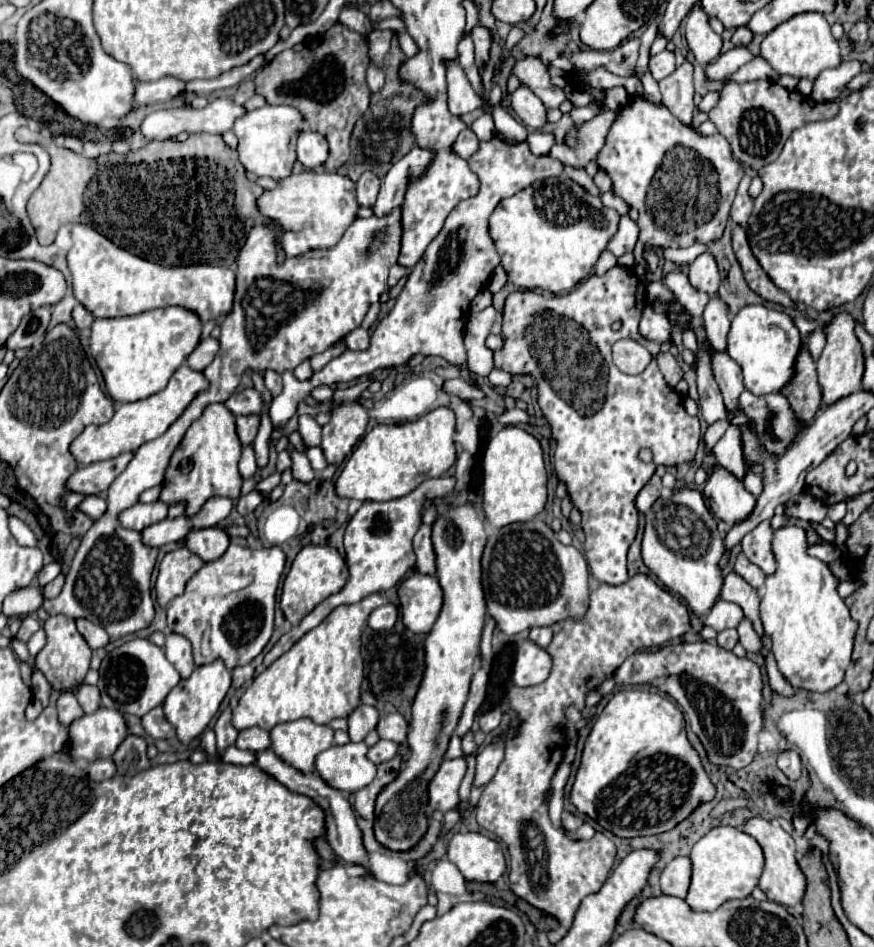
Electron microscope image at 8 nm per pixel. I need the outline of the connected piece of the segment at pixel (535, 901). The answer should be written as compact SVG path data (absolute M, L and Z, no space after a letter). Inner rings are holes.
M637 574L619 586L599 584L599 588L589 594L589 608L587 608L585 616L581 620L565 618L561 624L561 630L553 636L553 640L547 648L547 652L553 660L553 668L551 668L549 678L545 682L533 686L533 688L511 686L507 690L509 708L513 712L517 712L521 724L519 724L519 730L515 732L515 736L505 740L505 760L501 762L497 774L485 786L485 790L479 798L477 824L483 830L493 832L503 842L507 842L507 848L511 854L511 872L509 872L511 890L519 898L529 902L531 906L555 916L565 930L571 928L573 916L575 916L581 900L585 896L597 894L601 890L601 886L605 884L605 880L613 868L615 854L617 854L613 840L609 840L603 832L595 832L595 836L591 840L585 840L585 842L577 840L575 842L575 840L569 840L561 830L553 828L553 824L549 820L545 798L547 798L547 792L551 788L551 778L563 760L563 752L565 752L565 744L567 744L567 736L563 730L567 724L565 708L575 706L579 712L583 712L587 692L599 688L603 680L611 678L613 672L623 664L623 660L629 654L633 654L637 650L659 648L667 642L681 638L689 630L689 622L691 622L689 608L679 598L671 596L667 590L657 586L647 574ZM527 822L537 826L537 830L541 834L539 842L533 842L523 834L523 826Z

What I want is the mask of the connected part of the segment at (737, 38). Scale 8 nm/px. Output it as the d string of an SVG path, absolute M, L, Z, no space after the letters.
M741 26L741 28L737 28L735 30L735 34L733 34L733 38L731 38L731 42L735 44L735 46L747 46L751 40L753 40L753 32L747 28L747 26Z

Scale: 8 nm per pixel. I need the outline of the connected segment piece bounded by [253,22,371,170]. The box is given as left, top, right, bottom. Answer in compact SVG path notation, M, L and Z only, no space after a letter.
M339 22L333 24L333 28L329 28L327 32L323 32L319 38L321 38L321 42L317 42L315 48L305 48L301 52L283 50L281 54L277 54L273 62L269 62L267 66L263 66L261 70L255 72L253 82L255 82L255 94L261 94L269 104L287 104L287 106L297 108L301 112L301 116L305 118L307 126L311 130L317 128L317 132L327 138L329 158L323 166L327 170L337 170L349 158L349 138L351 138L351 130L353 130L355 122L369 108L371 90L365 82L365 70L369 64L367 40L365 40L365 36L349 30L345 24L339 24Z

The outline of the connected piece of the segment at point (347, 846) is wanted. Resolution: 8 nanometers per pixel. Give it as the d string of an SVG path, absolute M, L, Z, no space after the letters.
M267 748L265 752L257 752L257 766L261 770L265 770L267 774L271 774L275 780L279 780L283 786L287 786L291 792L297 792L297 794L305 794L309 798L313 798L327 814L327 842L331 844L331 848L335 850L335 854L345 862L345 864L361 864L365 866L367 870L369 868L369 862L367 862L367 852L365 852L365 846L363 846L363 840L361 840L361 830L357 828L357 822L355 822L355 814L353 814L353 808L351 804L341 796L339 790L331 788L329 784L325 784L325 780L321 780L319 774L303 774L303 772L297 772L293 766L285 764L271 748Z

